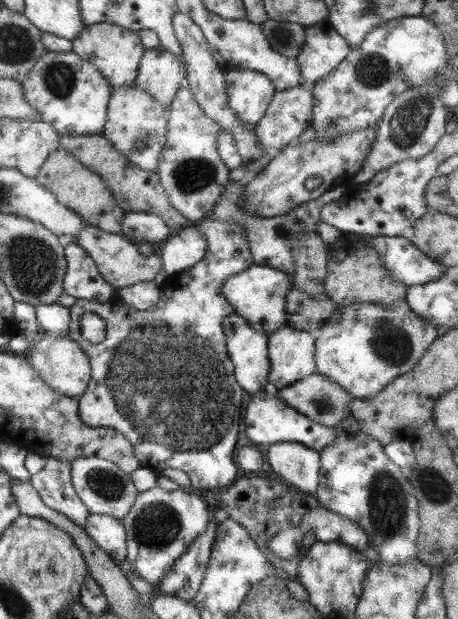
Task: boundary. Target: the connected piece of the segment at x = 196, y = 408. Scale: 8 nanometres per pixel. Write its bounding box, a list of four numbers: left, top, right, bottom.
[68,217,254,489]

